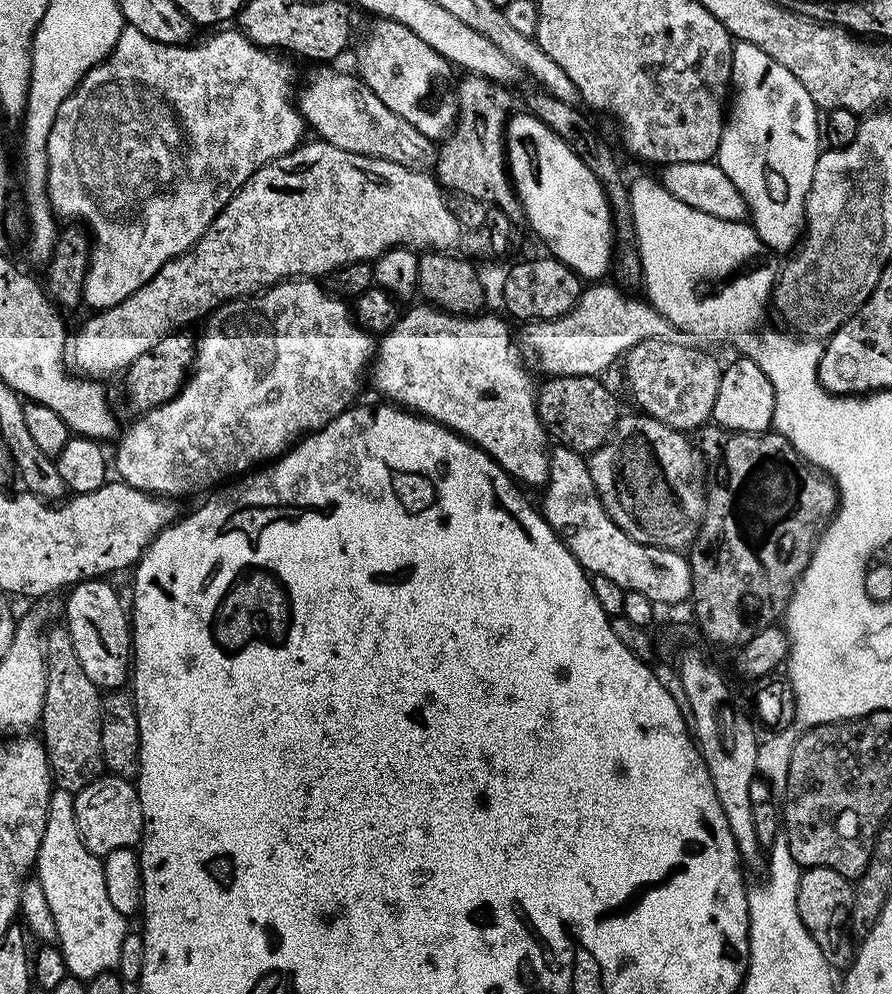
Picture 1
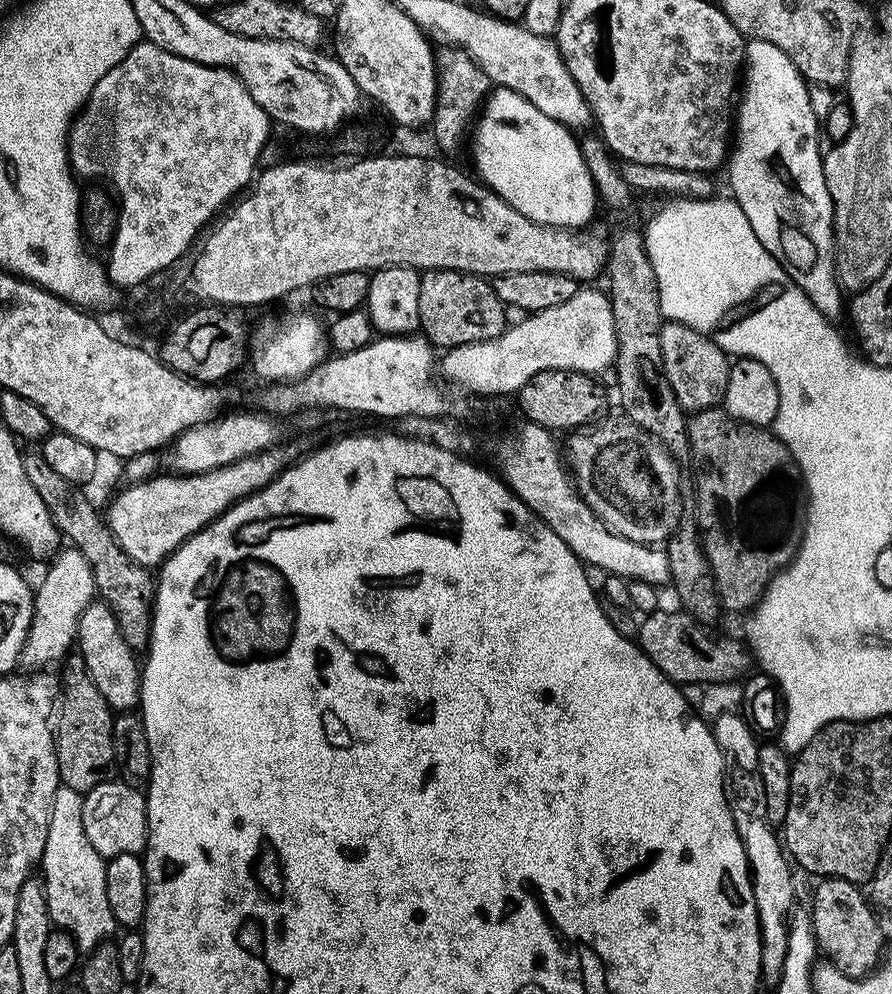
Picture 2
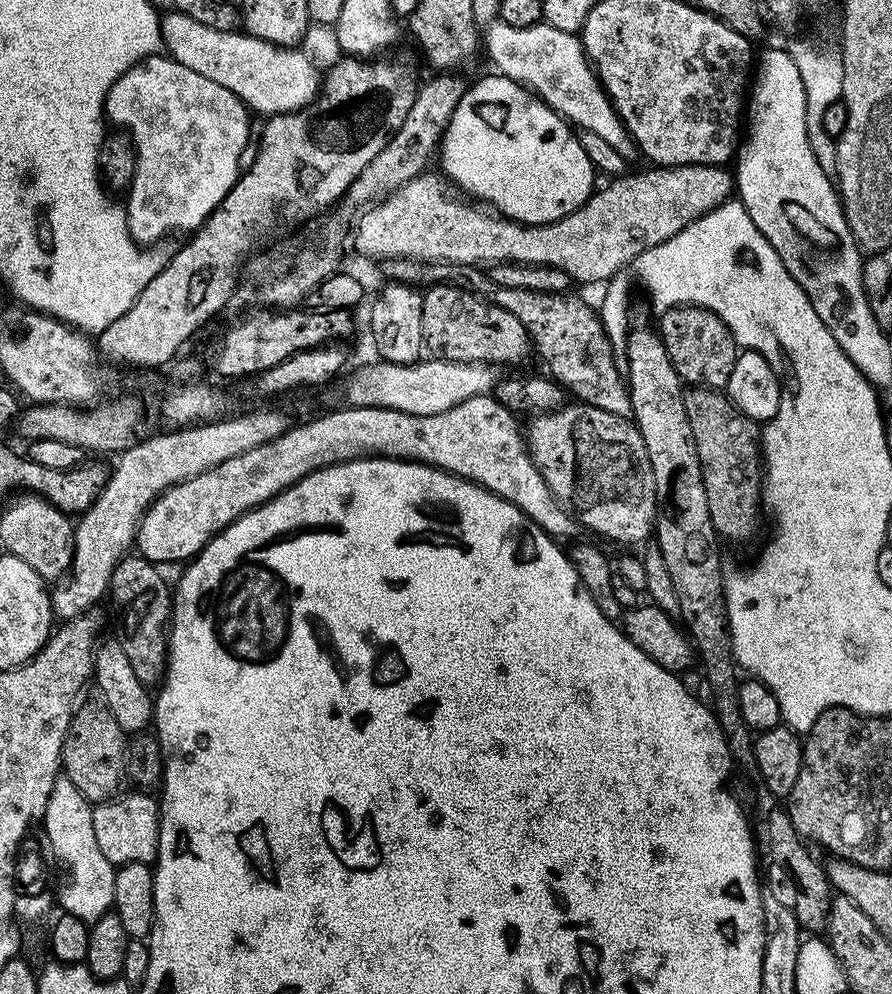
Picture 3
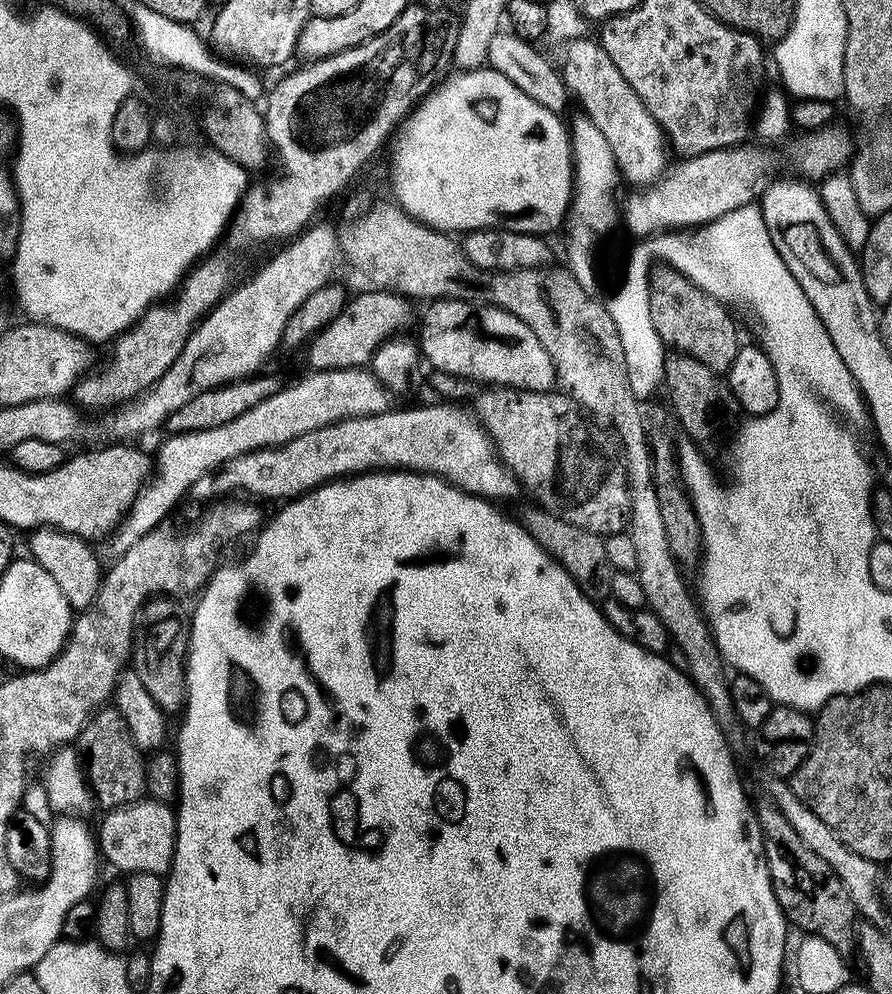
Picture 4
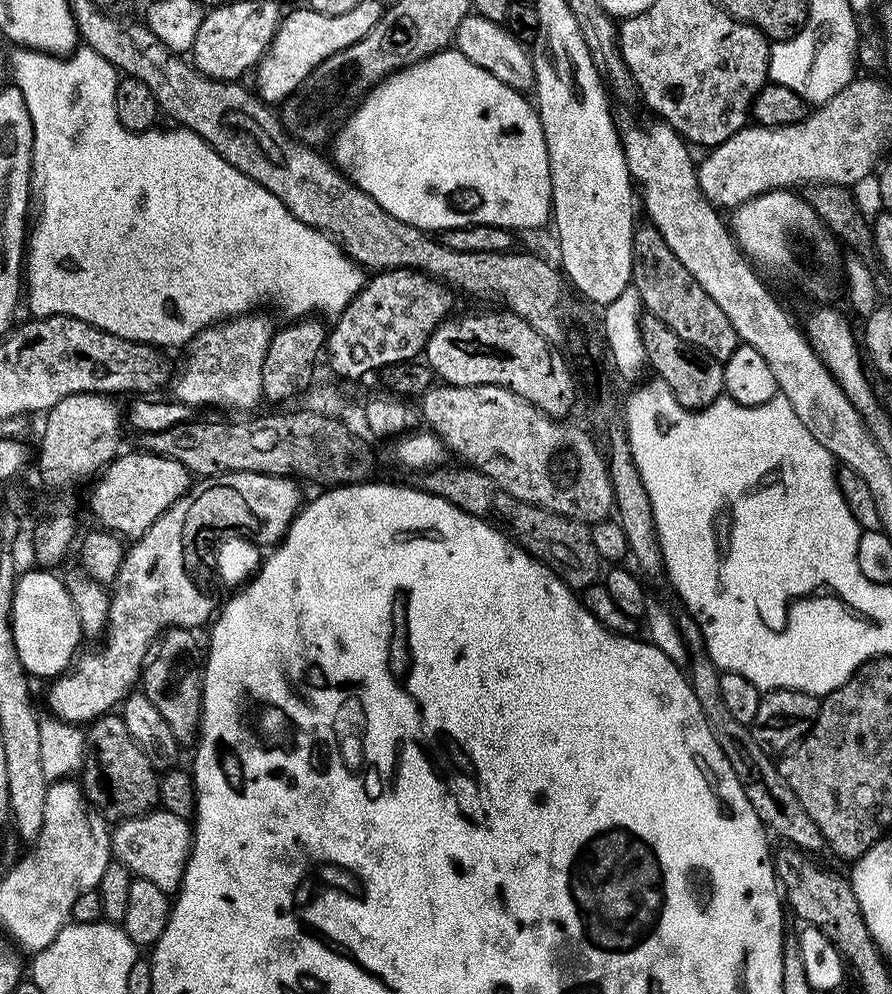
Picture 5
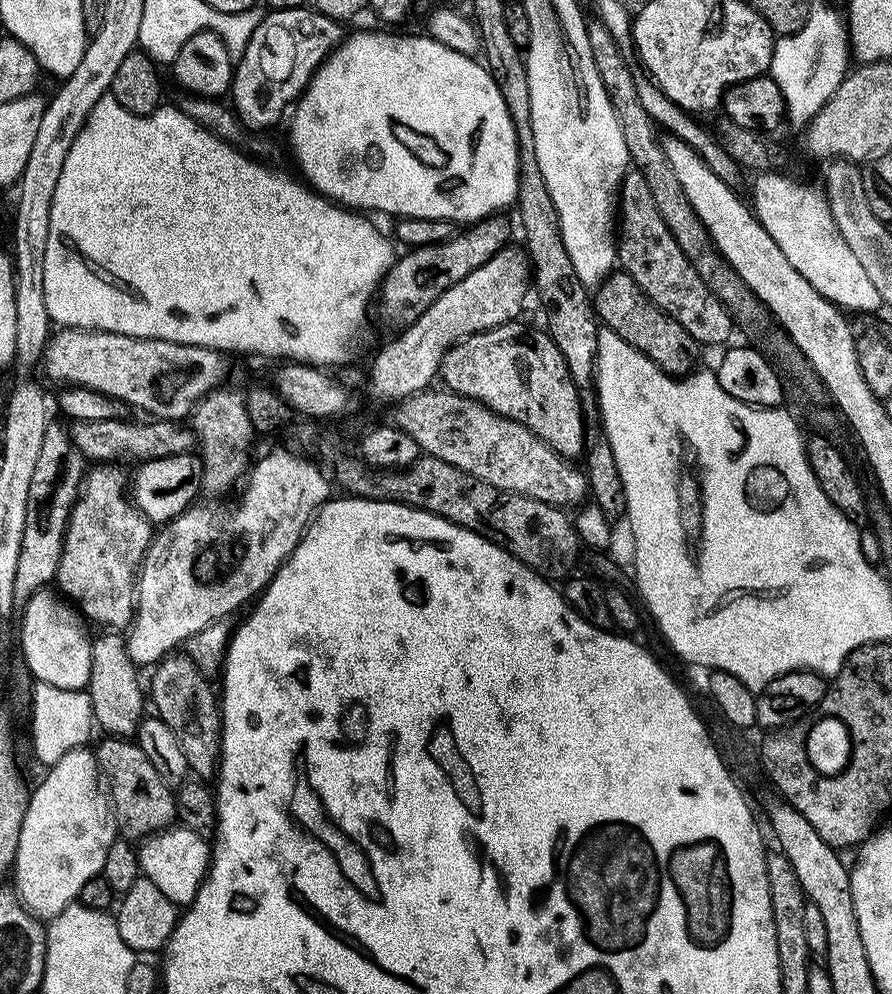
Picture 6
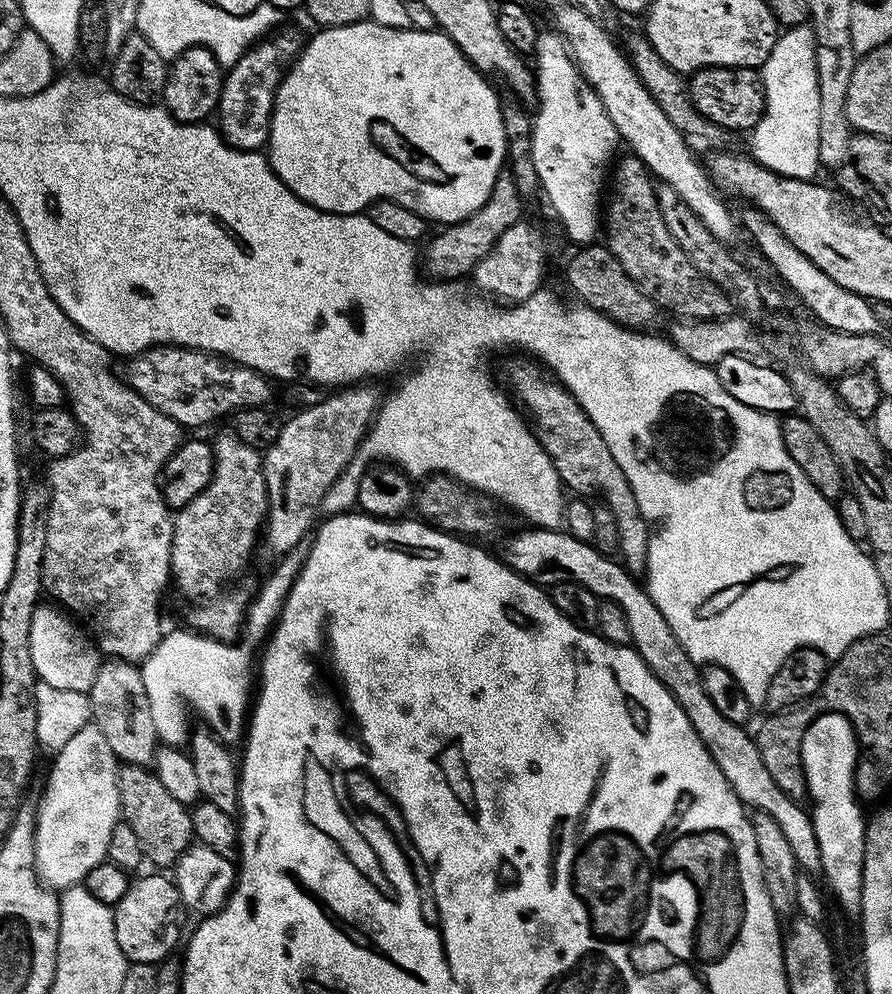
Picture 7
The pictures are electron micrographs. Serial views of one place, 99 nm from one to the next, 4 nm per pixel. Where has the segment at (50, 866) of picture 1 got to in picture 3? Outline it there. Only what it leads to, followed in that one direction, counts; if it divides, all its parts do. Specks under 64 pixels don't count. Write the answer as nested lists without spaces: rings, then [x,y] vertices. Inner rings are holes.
[[[57,778],[54,790],[50,790],[50,798],[46,798],[46,810],[42,817],[44,832],[48,835],[48,844],[52,852],[68,867],[68,877],[64,880],[64,889],[58,894],[58,904],[64,912],[74,914],[74,918],[82,918],[89,926],[113,911],[114,878],[117,865],[102,854],[94,835],[94,818],[91,800],[74,786],[67,778]]]

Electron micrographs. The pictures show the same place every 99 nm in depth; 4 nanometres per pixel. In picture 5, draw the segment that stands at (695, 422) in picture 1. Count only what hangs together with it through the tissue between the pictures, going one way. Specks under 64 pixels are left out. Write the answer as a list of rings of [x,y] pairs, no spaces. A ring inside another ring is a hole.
[[[640,226],[632,233],[632,284],[640,296],[643,311],[666,322],[678,338],[700,349],[705,357],[723,362],[734,354],[738,341],[730,318],[726,318],[714,298],[694,282],[694,274],[678,262],[674,250],[666,246],[662,234],[654,227]]]

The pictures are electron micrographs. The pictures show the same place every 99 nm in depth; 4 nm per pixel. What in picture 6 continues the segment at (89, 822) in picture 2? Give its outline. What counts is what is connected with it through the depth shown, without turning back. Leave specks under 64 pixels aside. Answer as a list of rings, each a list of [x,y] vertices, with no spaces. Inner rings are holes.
[[[183,826],[165,828],[143,837],[138,844],[138,855],[143,879],[154,882],[154,886],[158,886],[158,890],[162,890],[162,894],[166,894],[166,898],[177,906],[194,902],[212,862],[209,841]]]

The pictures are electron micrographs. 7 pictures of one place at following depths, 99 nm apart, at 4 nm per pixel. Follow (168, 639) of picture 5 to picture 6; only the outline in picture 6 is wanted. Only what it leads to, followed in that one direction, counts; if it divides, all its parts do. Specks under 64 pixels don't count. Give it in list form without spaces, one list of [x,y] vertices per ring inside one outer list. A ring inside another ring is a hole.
[[[169,654],[151,669],[150,704],[161,720],[166,721],[170,730],[181,743],[182,754],[193,777],[205,782],[211,781],[219,769],[220,757],[220,705],[217,693],[212,693],[205,673],[197,668],[187,654]]]

